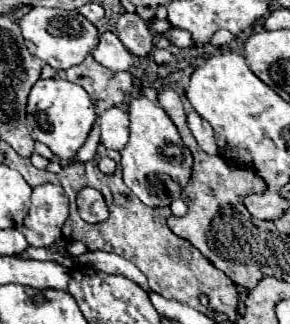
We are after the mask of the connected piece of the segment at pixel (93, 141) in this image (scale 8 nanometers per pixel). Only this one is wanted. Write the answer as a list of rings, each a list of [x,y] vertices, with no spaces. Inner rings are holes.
[[[95,124],[93,130],[91,130],[91,134],[89,134],[89,138],[87,138],[87,142],[79,148],[75,160],[77,162],[89,162],[89,160],[93,160],[99,142],[101,142],[101,138],[99,138],[99,124]]]

